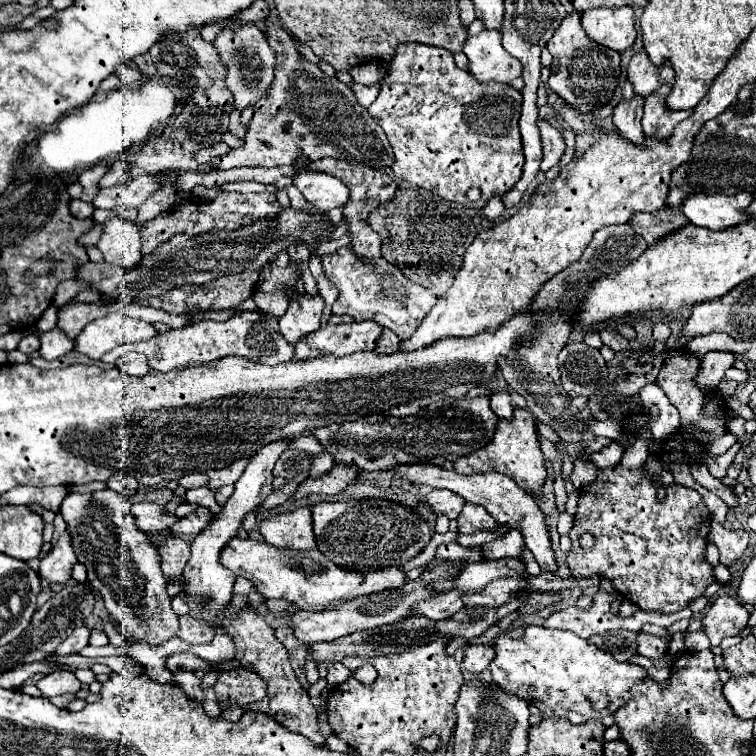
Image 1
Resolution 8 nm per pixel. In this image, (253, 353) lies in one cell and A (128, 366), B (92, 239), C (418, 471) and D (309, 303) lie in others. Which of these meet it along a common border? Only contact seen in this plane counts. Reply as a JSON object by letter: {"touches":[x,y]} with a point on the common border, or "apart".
{"A":{"touches":[138,352]},"B":"apart","C":"apart","D":{"touches":[283,335]}}

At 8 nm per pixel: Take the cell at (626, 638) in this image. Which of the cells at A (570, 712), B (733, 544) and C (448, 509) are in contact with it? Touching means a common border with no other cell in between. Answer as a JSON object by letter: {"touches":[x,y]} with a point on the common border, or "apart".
{"A":{"touches":[607,652]},"B":"apart","C":"apart"}

